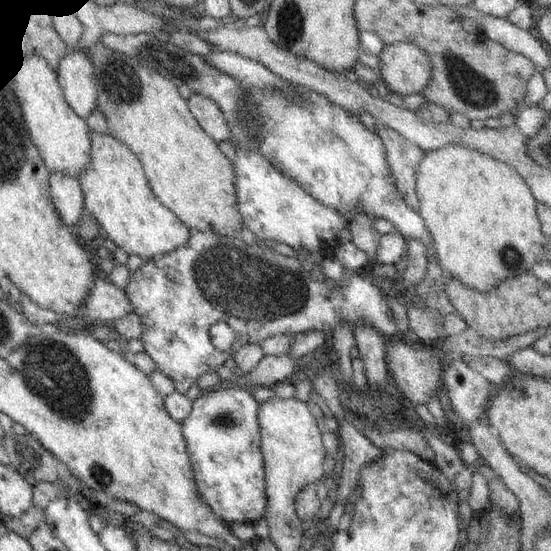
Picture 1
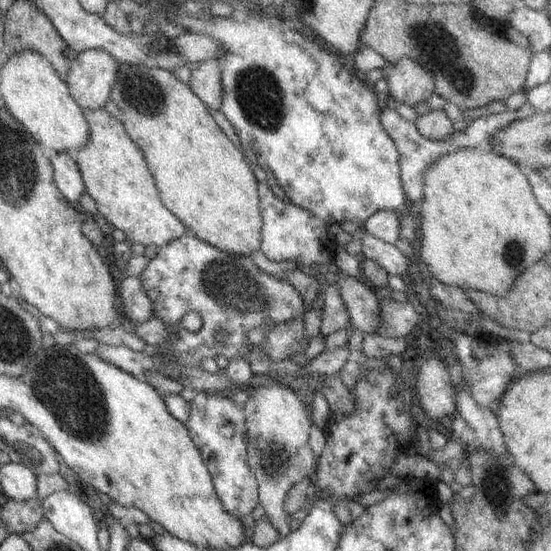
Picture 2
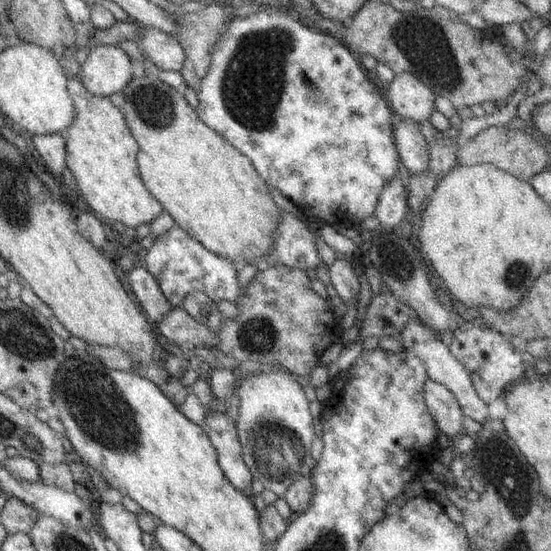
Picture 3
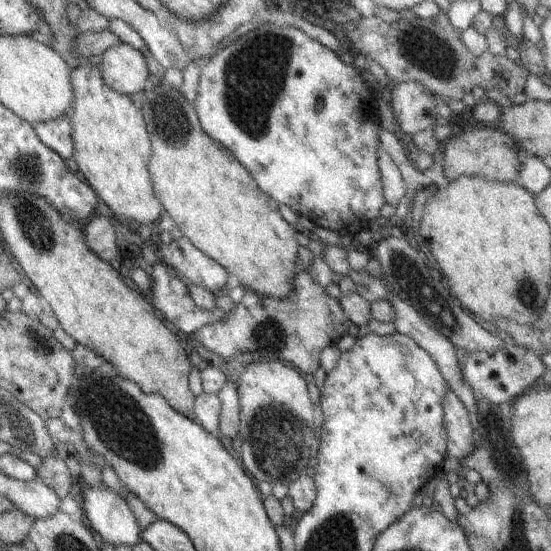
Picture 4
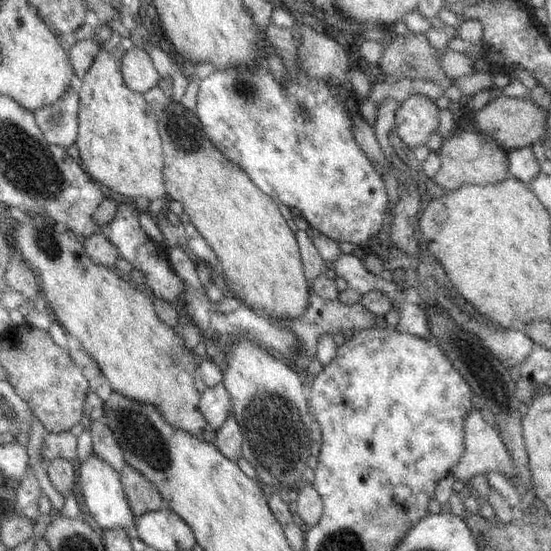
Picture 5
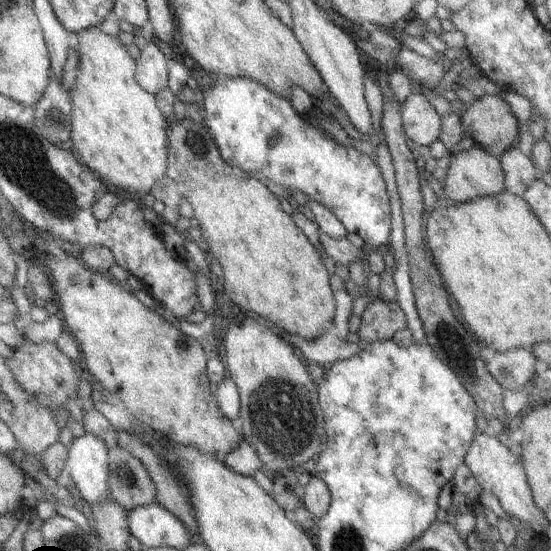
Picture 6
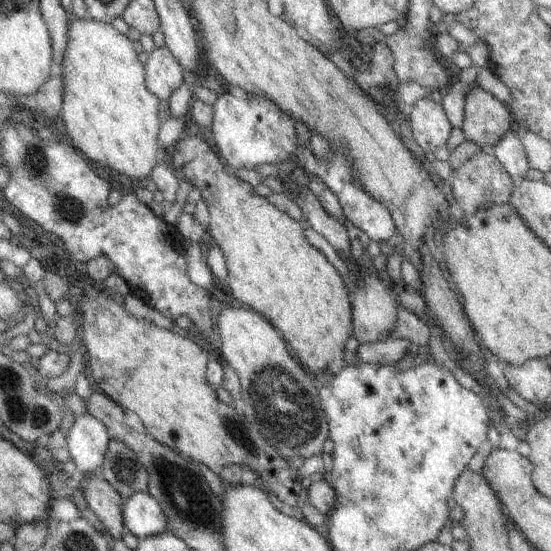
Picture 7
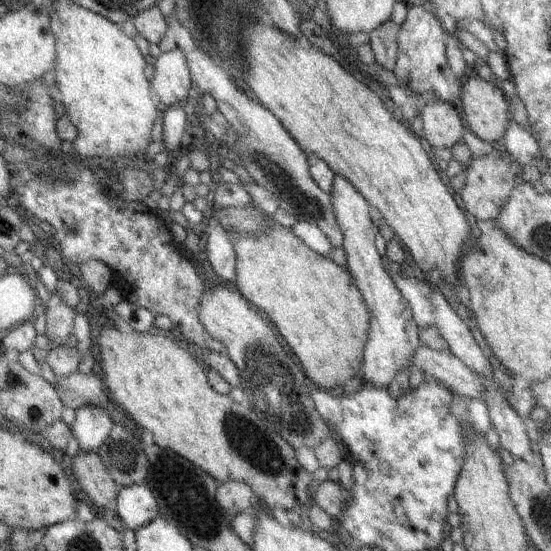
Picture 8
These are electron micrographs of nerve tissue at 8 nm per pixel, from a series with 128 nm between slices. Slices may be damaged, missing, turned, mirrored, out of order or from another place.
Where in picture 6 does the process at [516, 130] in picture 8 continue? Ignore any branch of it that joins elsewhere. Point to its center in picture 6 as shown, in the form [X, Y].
[518, 169]

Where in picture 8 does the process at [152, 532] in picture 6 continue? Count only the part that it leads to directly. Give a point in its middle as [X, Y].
[135, 506]

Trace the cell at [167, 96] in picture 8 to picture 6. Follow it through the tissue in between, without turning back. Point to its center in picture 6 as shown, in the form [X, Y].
[150, 70]

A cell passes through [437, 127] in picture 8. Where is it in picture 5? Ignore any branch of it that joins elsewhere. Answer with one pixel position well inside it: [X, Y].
[417, 118]

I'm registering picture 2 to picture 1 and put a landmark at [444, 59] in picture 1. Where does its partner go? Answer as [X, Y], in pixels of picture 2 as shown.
[453, 54]

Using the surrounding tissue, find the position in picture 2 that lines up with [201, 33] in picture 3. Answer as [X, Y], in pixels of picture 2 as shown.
[207, 20]

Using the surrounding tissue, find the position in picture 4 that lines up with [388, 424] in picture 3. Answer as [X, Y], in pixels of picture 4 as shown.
[389, 423]

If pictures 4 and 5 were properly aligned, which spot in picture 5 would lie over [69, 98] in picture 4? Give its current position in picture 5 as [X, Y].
[75, 97]

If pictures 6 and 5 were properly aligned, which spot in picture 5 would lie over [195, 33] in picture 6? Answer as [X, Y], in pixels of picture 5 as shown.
[190, 40]

